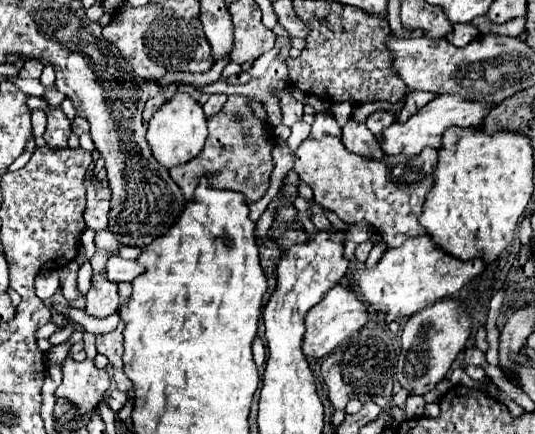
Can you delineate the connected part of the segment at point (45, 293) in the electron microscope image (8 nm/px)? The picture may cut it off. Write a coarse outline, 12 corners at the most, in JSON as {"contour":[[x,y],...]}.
{"contour":[[43,271],[35,279],[35,295],[43,301],[59,291],[59,273]]}

